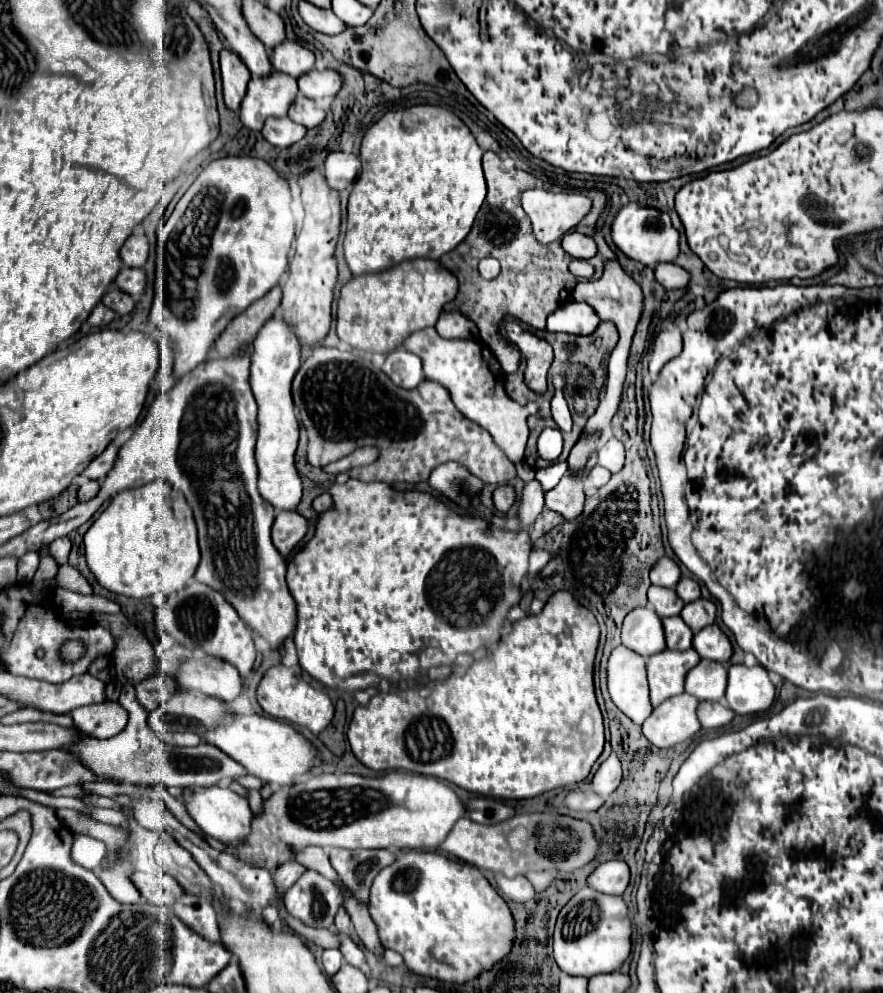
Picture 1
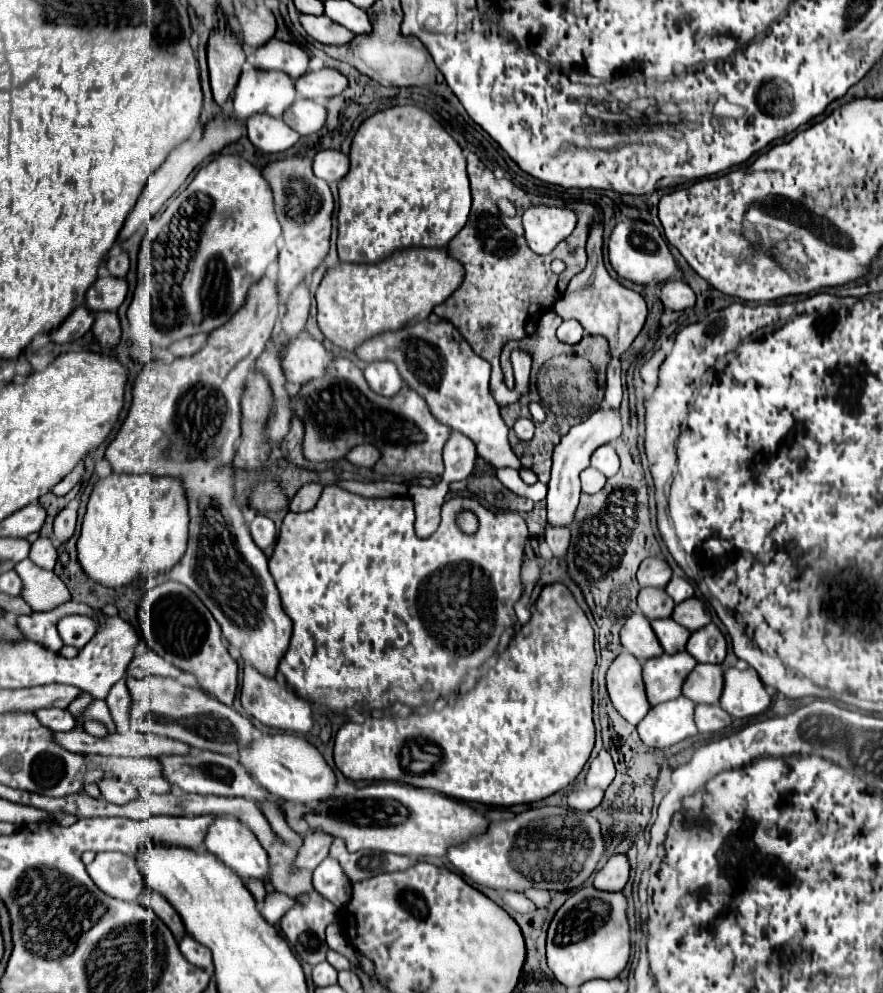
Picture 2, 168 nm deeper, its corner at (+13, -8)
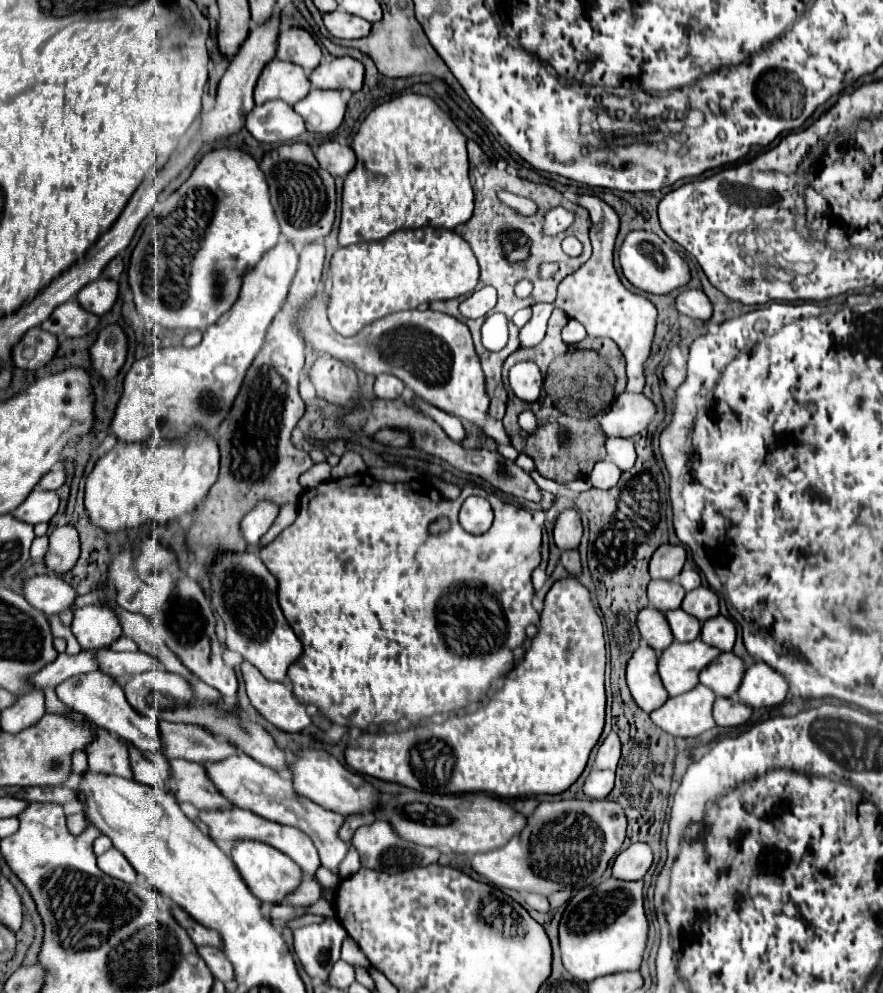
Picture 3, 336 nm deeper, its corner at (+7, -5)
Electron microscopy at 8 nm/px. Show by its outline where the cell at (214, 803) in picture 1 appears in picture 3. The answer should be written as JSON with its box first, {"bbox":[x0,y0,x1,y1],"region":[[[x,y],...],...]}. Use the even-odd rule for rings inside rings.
{"bbox":[230,839,302,903],"region":[[[244,839],[244,841],[236,841],[232,845],[230,851],[232,861],[236,863],[242,879],[246,881],[246,885],[252,889],[252,893],[256,897],[260,897],[264,903],[280,903],[284,901],[284,897],[294,891],[300,881],[302,881],[302,869],[282,851],[262,843],[262,841],[252,841],[252,839]]]}

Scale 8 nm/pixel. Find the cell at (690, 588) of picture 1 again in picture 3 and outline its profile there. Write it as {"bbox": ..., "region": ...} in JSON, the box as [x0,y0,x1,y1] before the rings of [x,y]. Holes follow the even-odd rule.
{"bbox":[676,569,702,591],"region":[[[684,569],[684,571],[676,577],[676,581],[678,581],[686,591],[692,591],[692,589],[696,589],[696,587],[702,585],[700,573],[698,573],[696,569]]]}

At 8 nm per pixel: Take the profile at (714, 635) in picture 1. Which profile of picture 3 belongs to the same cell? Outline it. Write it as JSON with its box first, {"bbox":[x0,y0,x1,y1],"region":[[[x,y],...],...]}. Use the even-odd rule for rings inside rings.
{"bbox":[700,615,736,653],"region":[[[716,615],[712,617],[710,621],[706,621],[702,625],[702,633],[700,633],[700,639],[710,645],[710,647],[716,647],[720,649],[722,653],[728,653],[732,651],[734,647],[734,639],[736,639],[736,627],[730,619],[726,619],[724,615]]]}

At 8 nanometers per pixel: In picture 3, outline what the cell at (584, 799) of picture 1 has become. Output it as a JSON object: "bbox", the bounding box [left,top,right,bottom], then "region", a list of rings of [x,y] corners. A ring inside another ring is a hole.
{"bbox":[584,771,614,799],"region":[[[592,771],[584,783],[584,795],[588,799],[606,799],[614,787],[612,771]]]}

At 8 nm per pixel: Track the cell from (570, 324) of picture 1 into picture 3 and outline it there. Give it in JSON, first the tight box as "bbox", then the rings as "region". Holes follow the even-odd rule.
{"bbox":[562,319,586,345],"region":[[[570,319],[568,325],[562,329],[562,339],[564,339],[568,345],[580,343],[584,337],[586,337],[586,329],[584,329],[584,325],[580,325],[580,323],[574,321],[574,319]]]}

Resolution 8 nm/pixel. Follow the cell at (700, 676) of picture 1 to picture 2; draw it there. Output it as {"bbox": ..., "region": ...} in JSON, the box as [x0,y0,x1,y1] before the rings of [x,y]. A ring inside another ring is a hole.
{"bbox":[684,664,724,704],"region":[[[698,664],[684,682],[684,696],[696,704],[718,704],[724,688],[724,670],[714,664]]]}

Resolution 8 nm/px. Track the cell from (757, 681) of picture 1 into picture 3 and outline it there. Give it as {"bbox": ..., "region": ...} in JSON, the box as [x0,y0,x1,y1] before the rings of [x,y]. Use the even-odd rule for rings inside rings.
{"bbox":[736,661,788,709],"region":[[[758,661],[744,671],[736,697],[744,705],[758,709],[758,707],[780,705],[786,693],[788,693],[786,679],[780,673],[774,673],[766,663]]]}

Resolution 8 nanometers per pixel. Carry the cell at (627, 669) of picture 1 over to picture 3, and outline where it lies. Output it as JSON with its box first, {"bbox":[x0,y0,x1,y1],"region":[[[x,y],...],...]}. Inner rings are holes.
{"bbox":[626,643,668,713],"region":[[[642,643],[626,665],[626,685],[630,689],[630,695],[646,713],[652,713],[668,699],[668,693],[656,671],[656,663],[656,651]]]}

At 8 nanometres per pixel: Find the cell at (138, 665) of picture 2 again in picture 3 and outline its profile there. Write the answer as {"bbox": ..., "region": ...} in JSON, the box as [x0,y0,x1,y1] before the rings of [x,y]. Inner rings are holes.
{"bbox":[98,649,158,679],"region":[[[100,649],[98,663],[100,663],[100,671],[114,675],[114,677],[128,679],[136,673],[144,673],[144,671],[154,669],[158,659],[150,653],[144,653],[144,651],[116,653],[116,651],[110,651],[110,649]]]}

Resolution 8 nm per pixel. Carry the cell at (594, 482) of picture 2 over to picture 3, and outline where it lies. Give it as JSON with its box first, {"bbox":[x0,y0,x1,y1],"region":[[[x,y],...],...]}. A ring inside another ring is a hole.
{"bbox":[590,459,620,489],"region":[[[608,459],[596,463],[590,473],[590,483],[598,489],[612,489],[618,483],[618,479],[620,479],[620,469]]]}

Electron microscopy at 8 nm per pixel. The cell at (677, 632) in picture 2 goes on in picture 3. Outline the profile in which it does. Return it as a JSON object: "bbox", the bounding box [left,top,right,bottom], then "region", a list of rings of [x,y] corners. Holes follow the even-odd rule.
{"bbox":[666,609,702,643],"region":[[[682,609],[668,611],[668,613],[666,613],[666,619],[668,619],[668,625],[670,625],[672,633],[674,633],[674,639],[680,641],[680,643],[694,641],[694,639],[700,635],[702,623],[700,623],[696,617],[684,613]]]}

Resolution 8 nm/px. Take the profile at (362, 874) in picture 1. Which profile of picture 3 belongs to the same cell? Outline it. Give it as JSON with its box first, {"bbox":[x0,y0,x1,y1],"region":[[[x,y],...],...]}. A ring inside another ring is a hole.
{"bbox":[350,819,440,873],"region":[[[376,819],[372,825],[356,829],[354,837],[350,839],[350,847],[354,847],[358,851],[362,867],[376,869],[376,871],[390,871],[390,873],[400,873],[400,871],[408,871],[412,867],[436,863],[438,857],[440,857],[438,849],[420,847],[420,845],[412,845],[408,841],[398,839],[396,833],[394,833],[394,829],[390,827],[390,823],[384,821],[384,819]]]}

